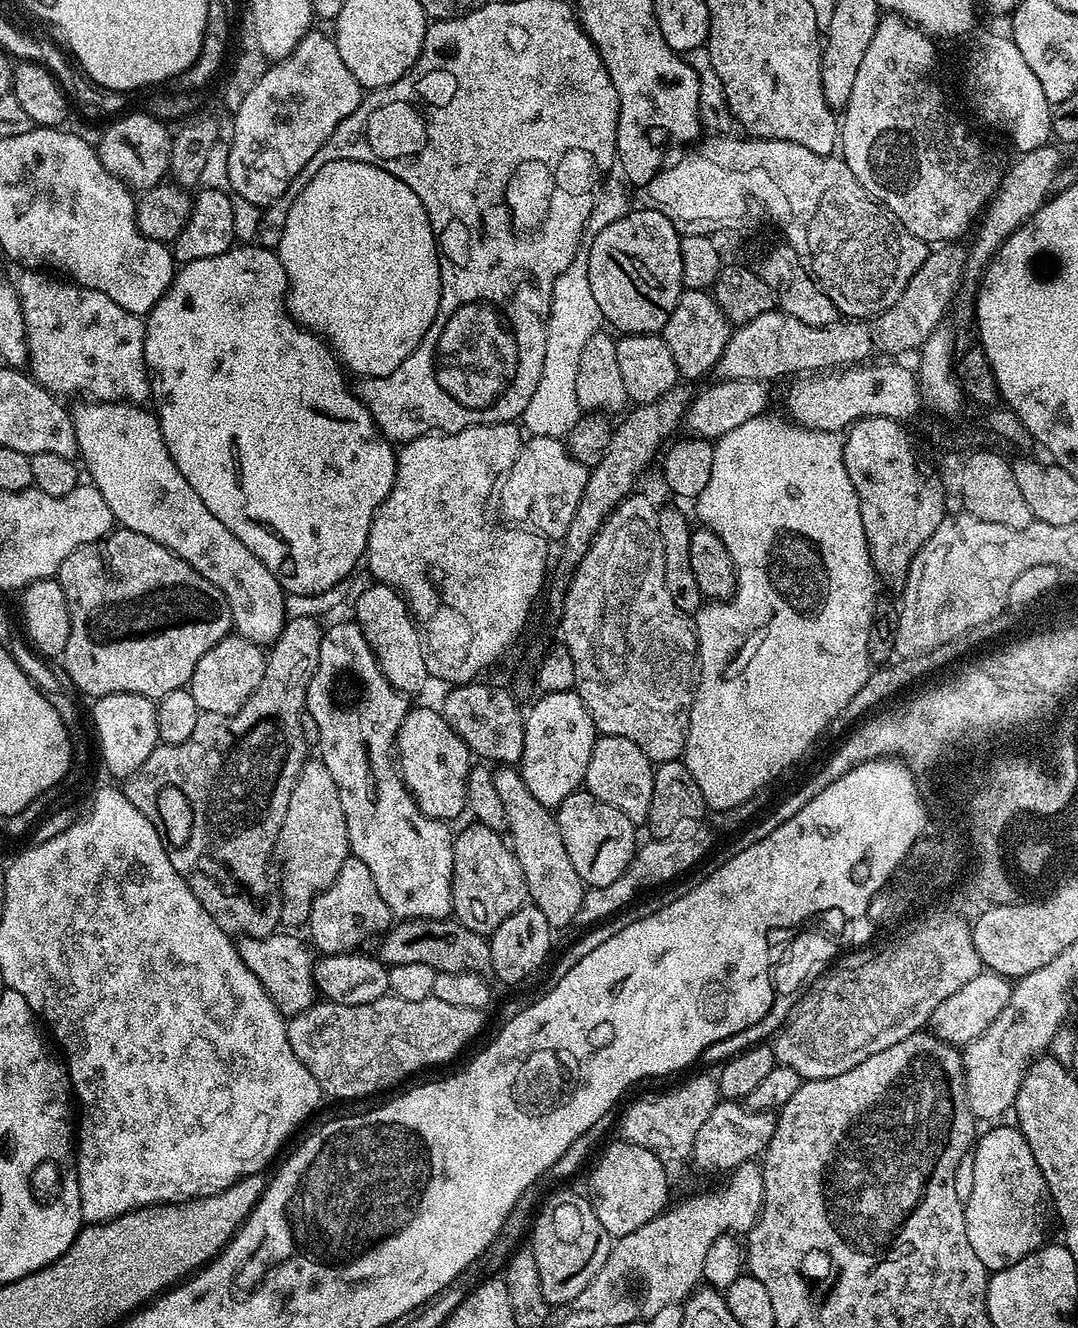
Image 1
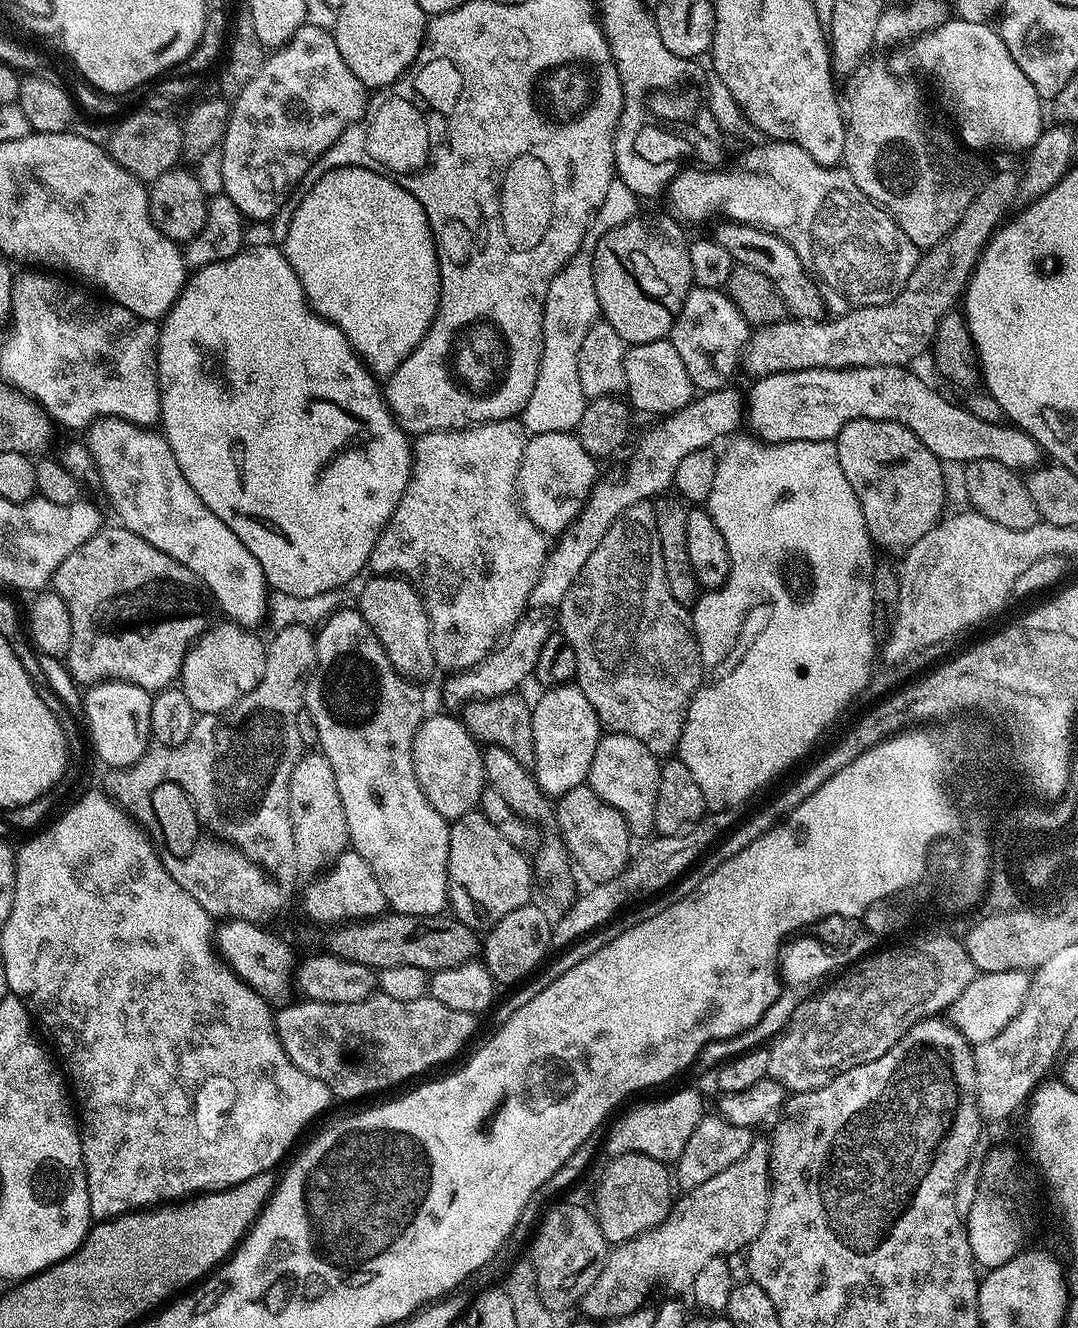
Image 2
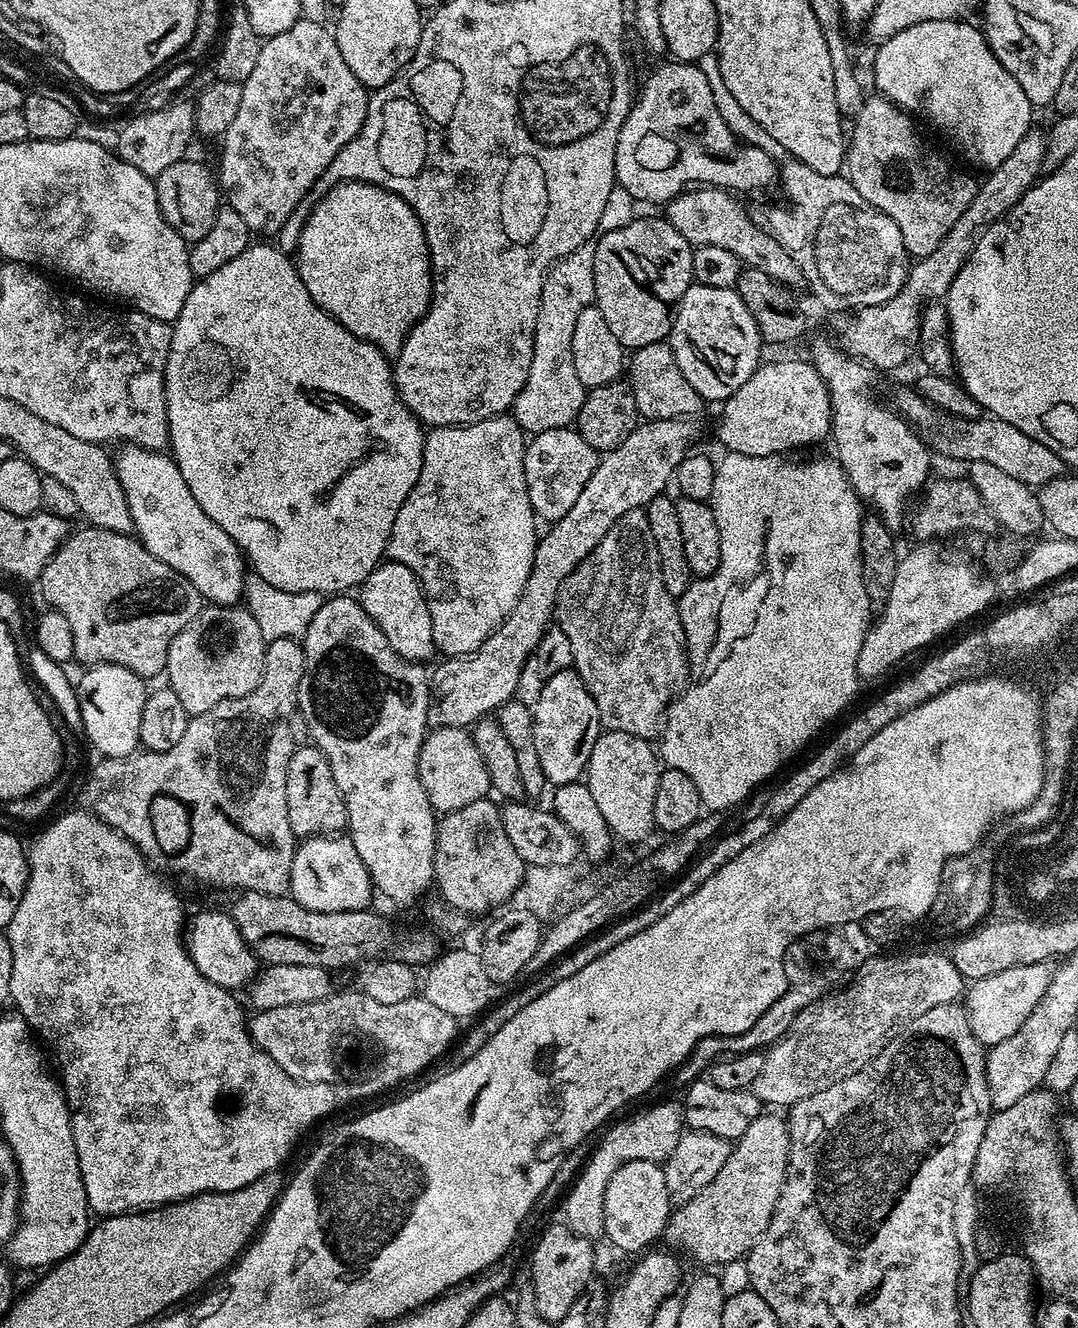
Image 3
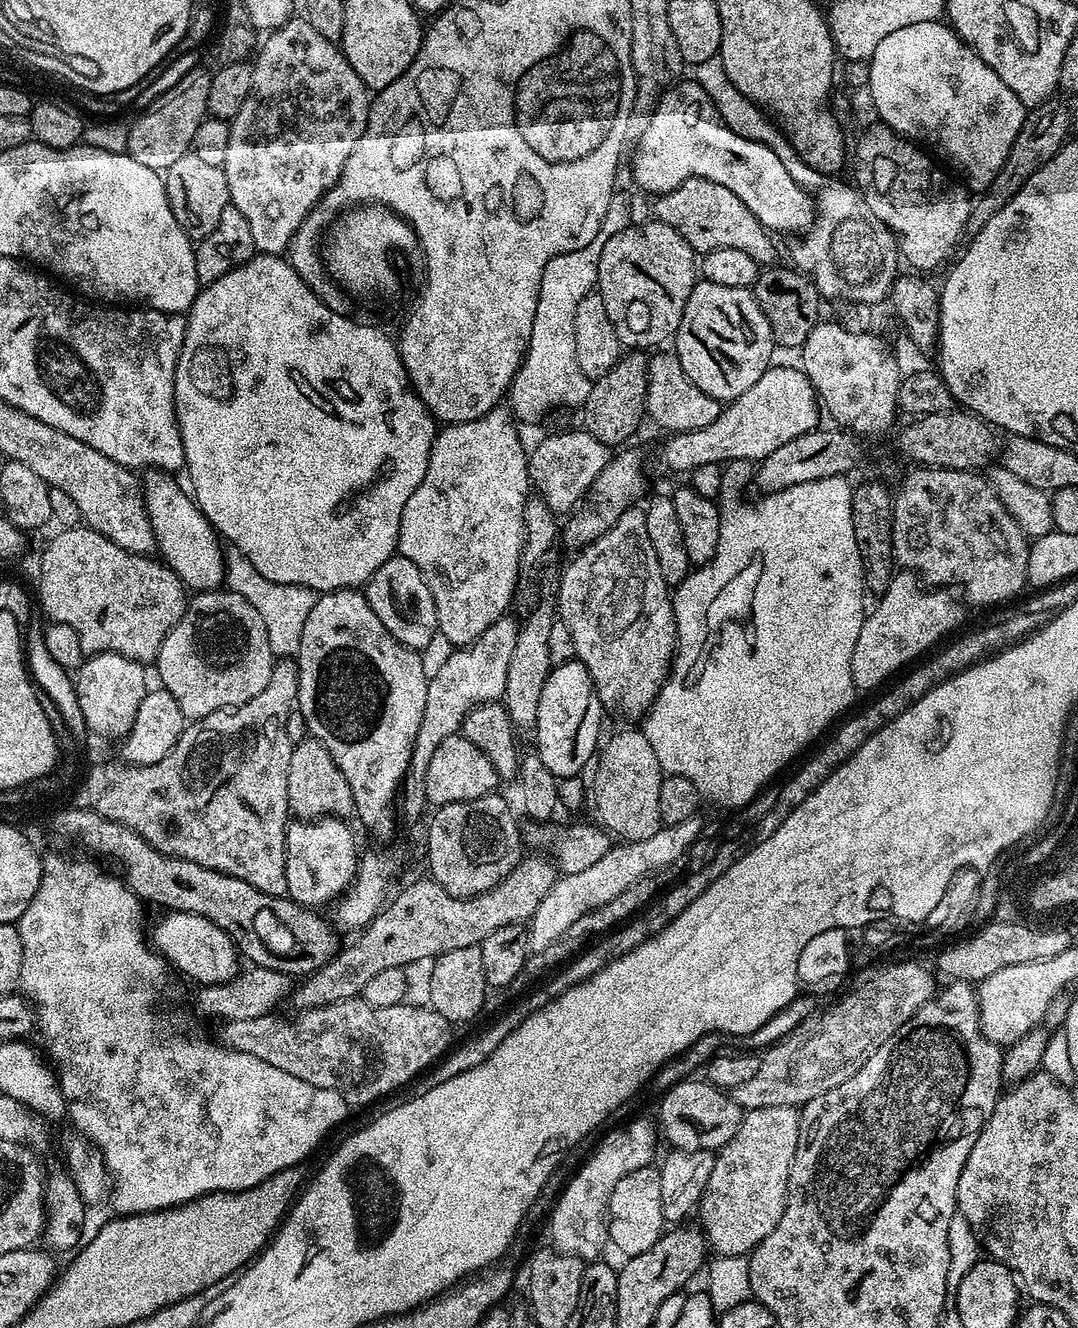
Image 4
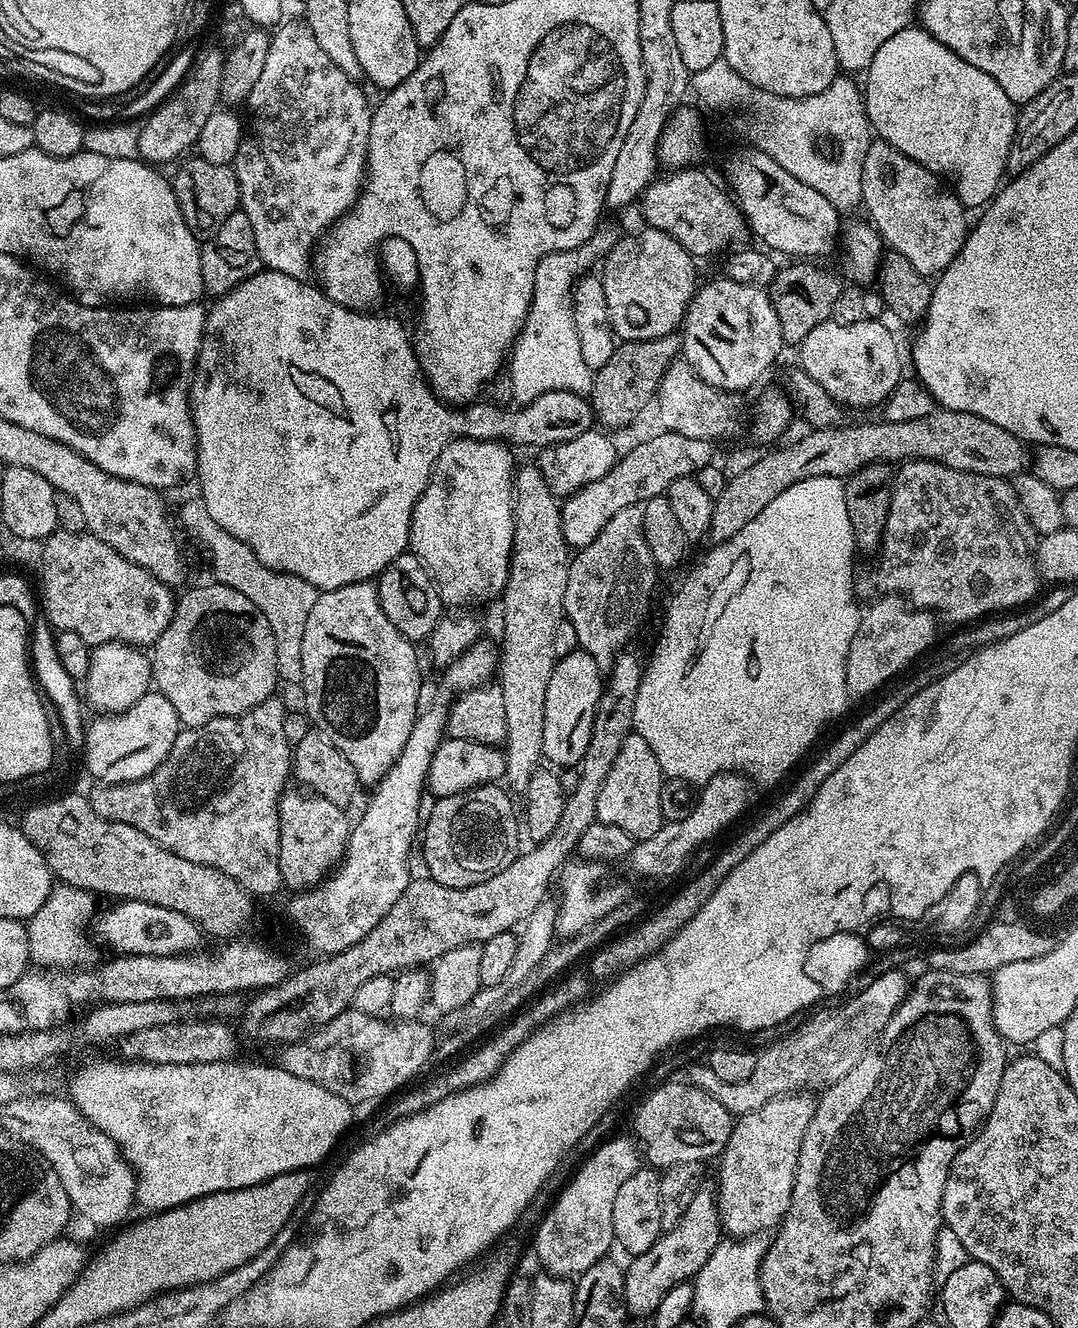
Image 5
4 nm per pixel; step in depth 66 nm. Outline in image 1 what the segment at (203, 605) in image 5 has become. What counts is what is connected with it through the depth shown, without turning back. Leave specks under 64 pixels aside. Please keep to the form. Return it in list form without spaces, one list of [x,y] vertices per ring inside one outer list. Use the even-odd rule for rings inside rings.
[[[229,634],[222,638],[222,642],[206,650],[206,654],[202,654],[186,687],[201,712],[212,712],[218,718],[227,718],[248,701],[254,690],[258,690],[258,682],[262,682],[265,670],[265,649],[246,638]]]

